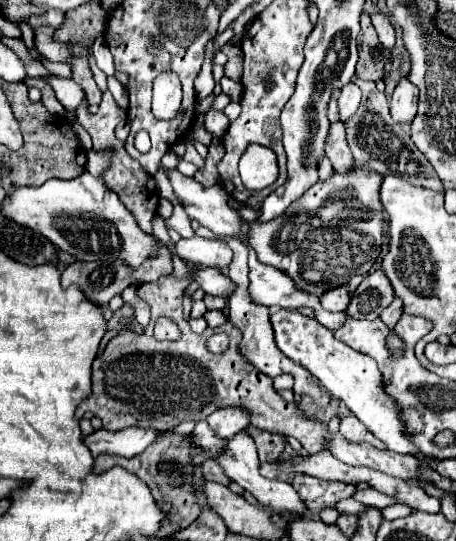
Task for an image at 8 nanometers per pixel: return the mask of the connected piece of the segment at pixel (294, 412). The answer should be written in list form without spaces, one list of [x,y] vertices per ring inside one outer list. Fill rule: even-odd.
[[[173,274],[161,276],[159,282],[143,284],[137,288],[137,296],[143,298],[151,306],[151,324],[147,332],[137,336],[129,332],[129,326],[121,330],[115,338],[109,340],[107,348],[93,362],[93,394],[89,400],[83,400],[77,408],[77,418],[81,420],[85,412],[93,412],[101,418],[103,428],[117,432],[129,426],[139,428],[155,428],[159,432],[171,430],[185,420],[205,420],[217,408],[225,408],[227,404],[245,404],[251,412],[251,424],[255,428],[277,432],[283,436],[293,436],[301,442],[301,446],[309,454],[317,454],[321,450],[329,450],[337,460],[349,466],[369,466],[373,470],[409,480],[417,476],[419,464],[413,456],[401,456],[389,450],[377,450],[367,442],[349,442],[339,432],[329,434],[327,424],[317,418],[307,418],[301,414],[299,406],[293,402],[285,402],[275,388],[271,386],[271,378],[259,372],[245,356],[239,354],[241,330],[231,322],[221,324],[219,328],[207,328],[203,334],[195,334],[189,328],[189,322],[183,318],[181,298],[189,288],[191,278],[177,280]],[[159,316],[169,316],[175,320],[183,332],[177,342],[159,342],[153,338],[153,322]],[[217,332],[225,332],[231,338],[229,350],[221,356],[211,354],[205,348],[205,340]]]

